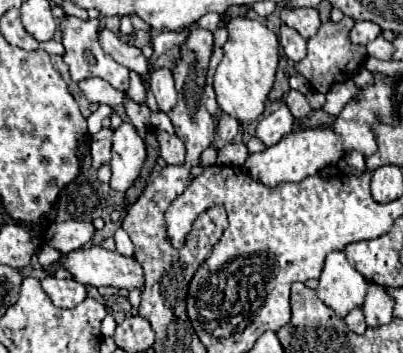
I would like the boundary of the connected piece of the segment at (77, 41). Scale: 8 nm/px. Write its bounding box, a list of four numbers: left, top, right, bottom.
[62,16,128,92]

